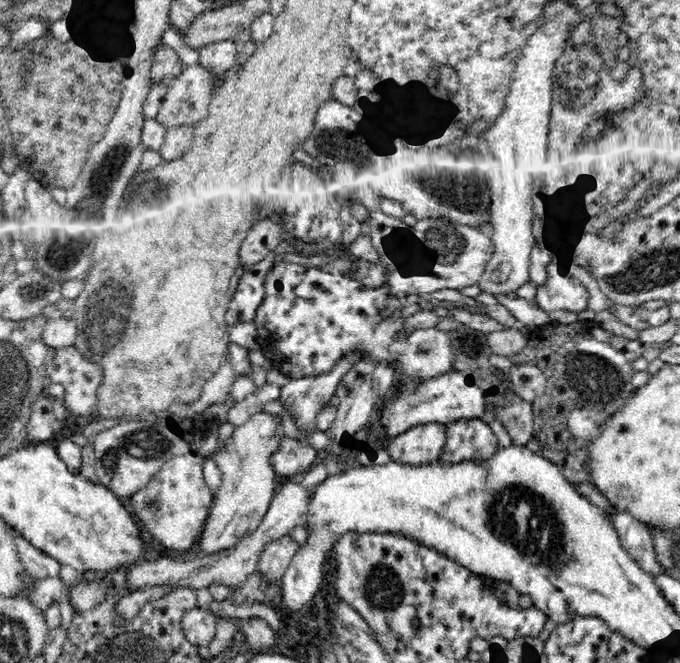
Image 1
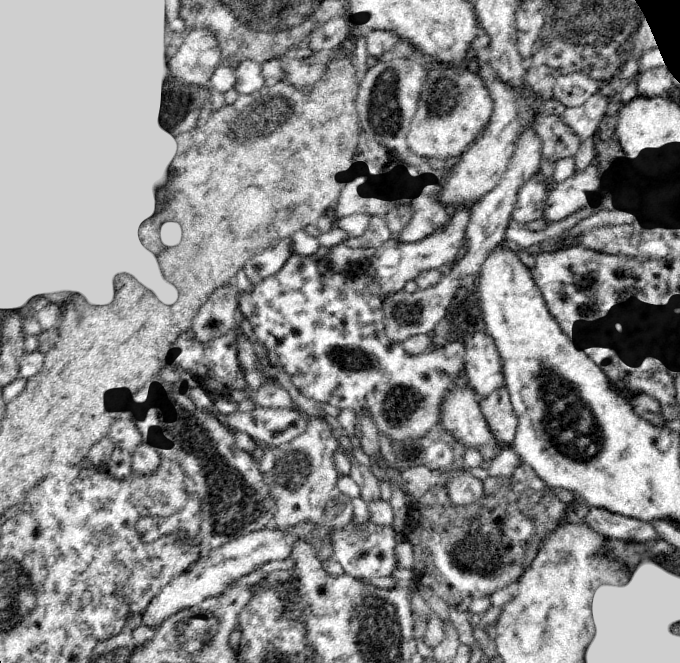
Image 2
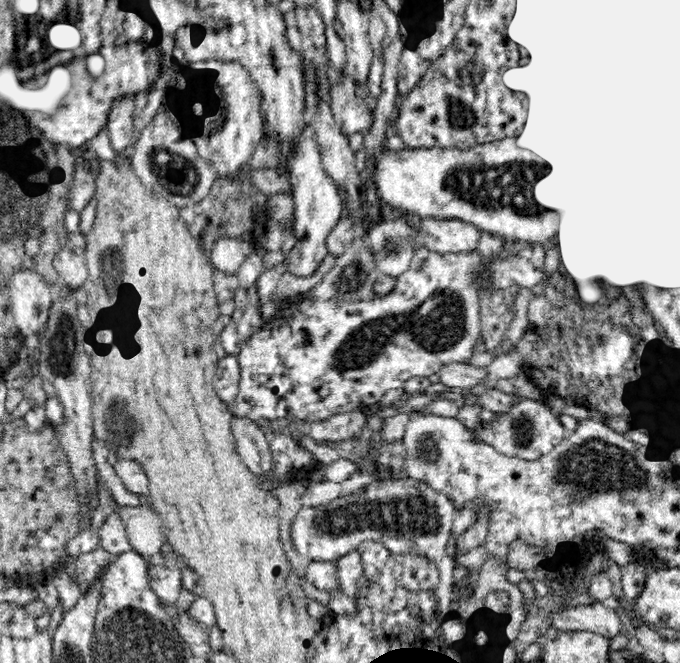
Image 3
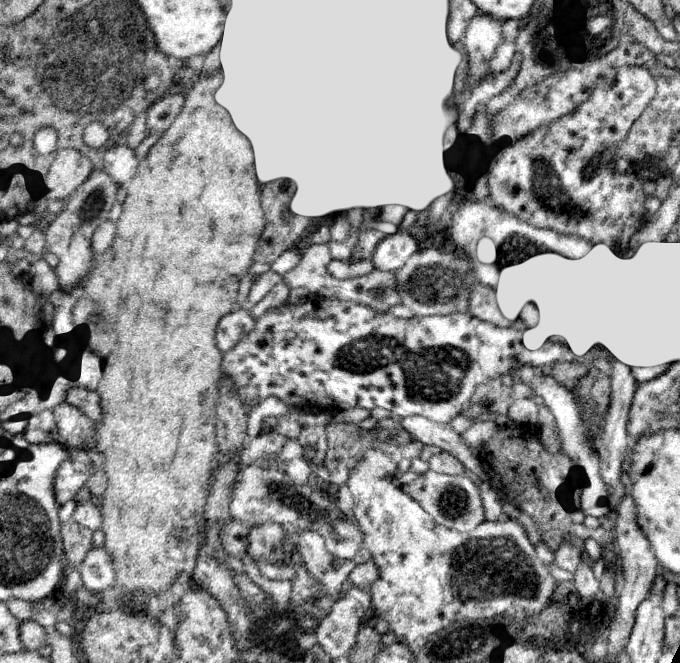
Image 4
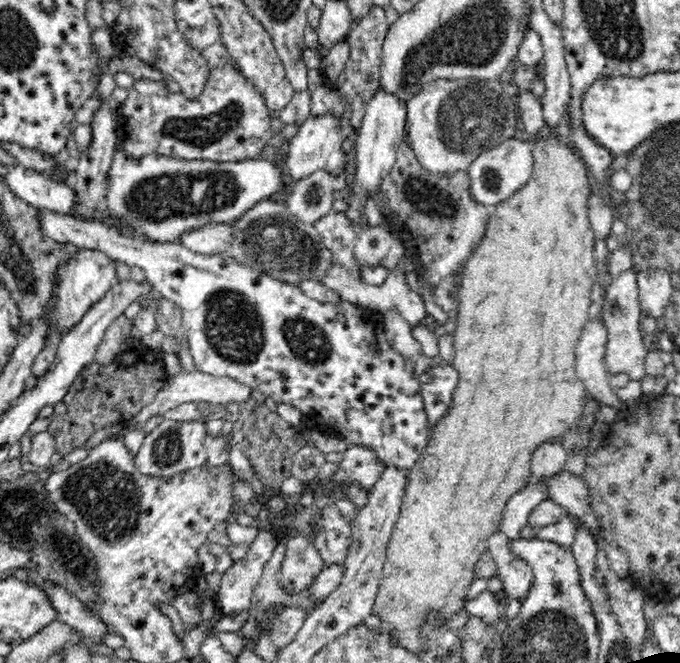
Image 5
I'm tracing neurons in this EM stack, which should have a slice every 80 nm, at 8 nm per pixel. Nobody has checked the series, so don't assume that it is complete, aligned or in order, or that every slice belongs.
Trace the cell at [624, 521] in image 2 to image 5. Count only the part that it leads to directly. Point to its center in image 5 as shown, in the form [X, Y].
[328, 359]

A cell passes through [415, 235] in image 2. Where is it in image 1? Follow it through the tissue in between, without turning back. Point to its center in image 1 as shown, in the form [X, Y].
[292, 459]

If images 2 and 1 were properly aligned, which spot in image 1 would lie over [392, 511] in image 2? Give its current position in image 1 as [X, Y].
[523, 315]

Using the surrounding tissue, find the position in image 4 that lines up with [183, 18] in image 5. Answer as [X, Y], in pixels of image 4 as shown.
[633, 103]

